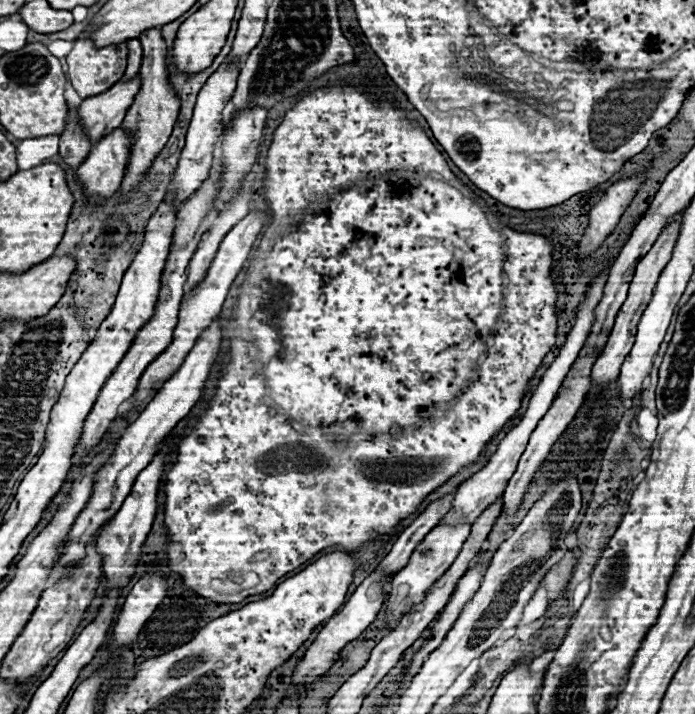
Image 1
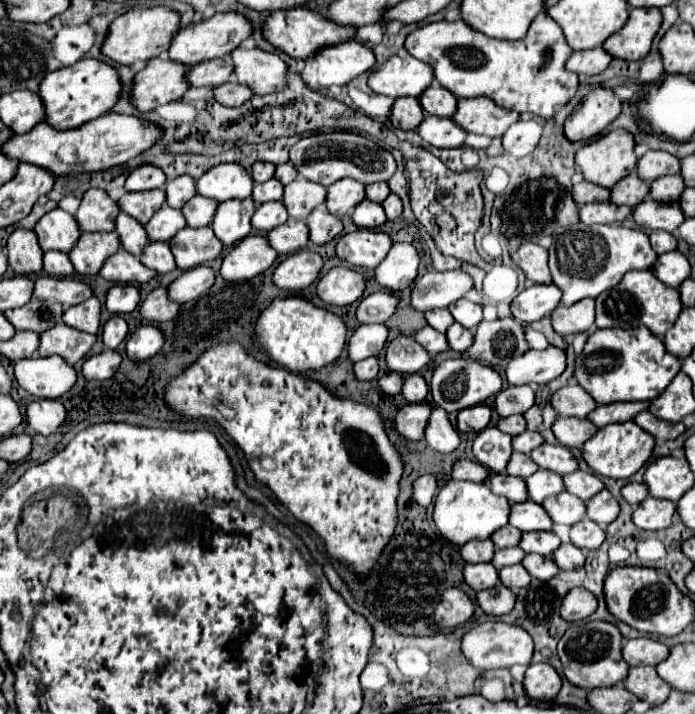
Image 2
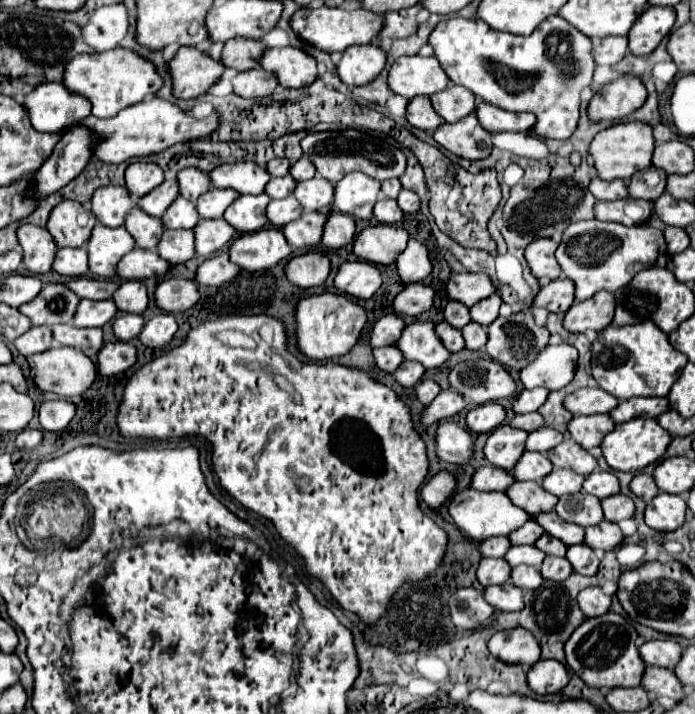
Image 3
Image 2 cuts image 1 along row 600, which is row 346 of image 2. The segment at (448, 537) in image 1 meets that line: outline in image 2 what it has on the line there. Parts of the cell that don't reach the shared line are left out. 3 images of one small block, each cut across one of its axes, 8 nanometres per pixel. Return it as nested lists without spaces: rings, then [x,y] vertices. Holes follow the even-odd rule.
[[[398,336],[386,348],[386,366],[392,372],[414,374],[430,362],[430,354],[412,336]]]

